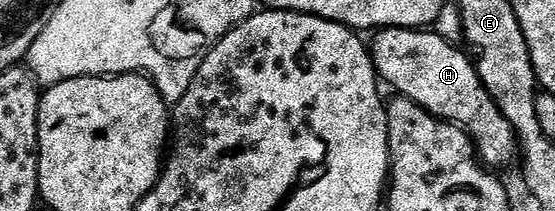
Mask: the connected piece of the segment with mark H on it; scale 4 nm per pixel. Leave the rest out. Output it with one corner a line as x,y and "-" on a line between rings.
384,27
374,37
374,43
369,44
369,49
374,69
385,86
387,83
388,86
395,87
398,90
395,92
401,98
411,99
429,115
446,123
455,123
467,131
474,140
478,158
487,168
502,169
513,164
510,163
513,159
515,162
516,140
512,125
508,125
504,113
500,113
488,89
484,89
473,58
461,46
454,47
458,45
434,29

